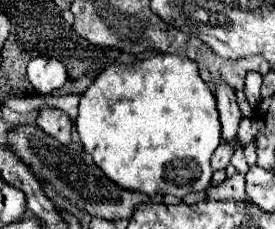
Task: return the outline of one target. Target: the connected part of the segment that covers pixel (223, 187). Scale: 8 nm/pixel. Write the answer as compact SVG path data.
M236 173L234 177L228 177L224 183L214 185L206 191L206 199L214 201L224 201L224 199L234 199L240 203L252 203L244 191L244 175Z

